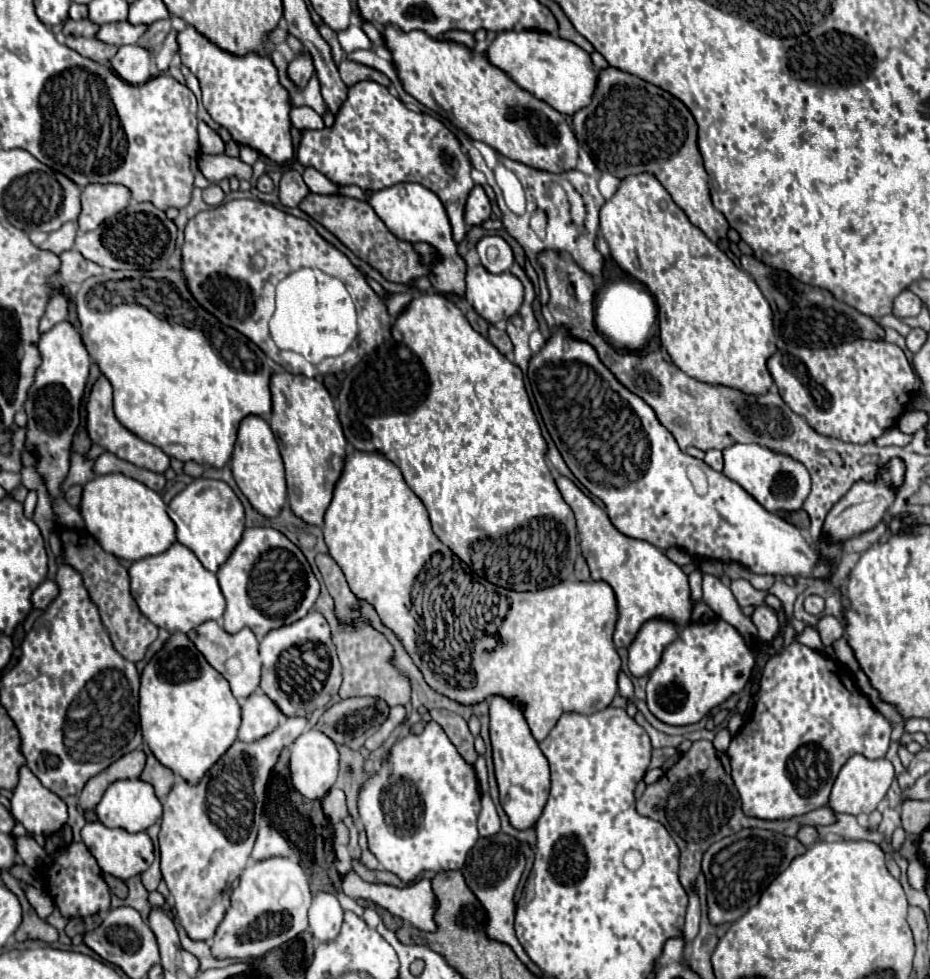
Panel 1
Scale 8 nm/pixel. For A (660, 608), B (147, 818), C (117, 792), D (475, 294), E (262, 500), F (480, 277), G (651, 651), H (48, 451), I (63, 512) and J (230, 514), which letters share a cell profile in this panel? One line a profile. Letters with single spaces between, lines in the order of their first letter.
A
B C
D F
E
G
H I
J

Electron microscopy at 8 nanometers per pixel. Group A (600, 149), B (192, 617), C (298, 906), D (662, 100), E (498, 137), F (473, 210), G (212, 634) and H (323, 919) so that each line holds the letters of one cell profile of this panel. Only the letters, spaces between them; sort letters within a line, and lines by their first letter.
A D
B
C
E
F
G
H

